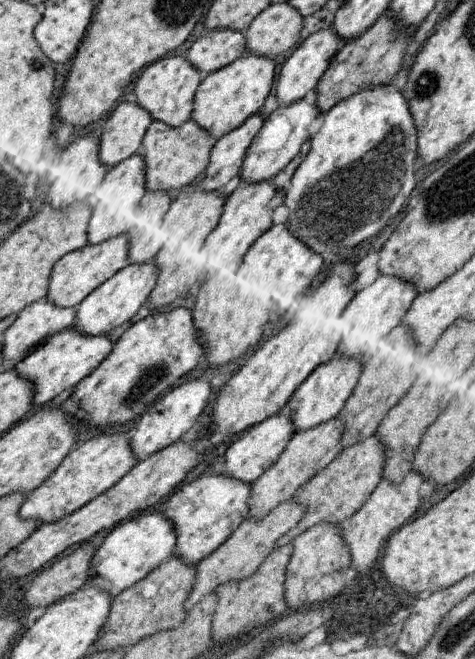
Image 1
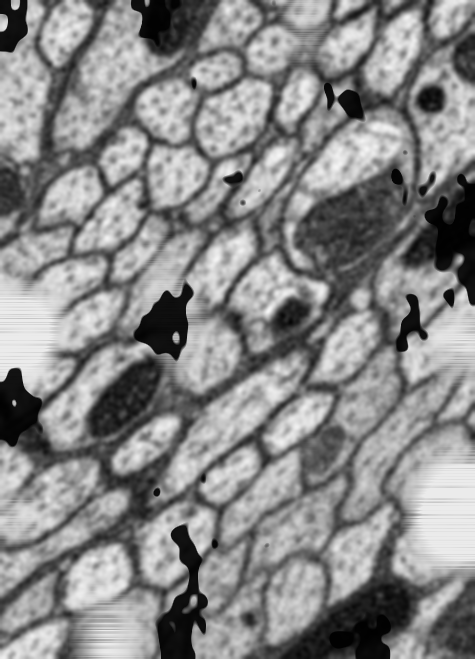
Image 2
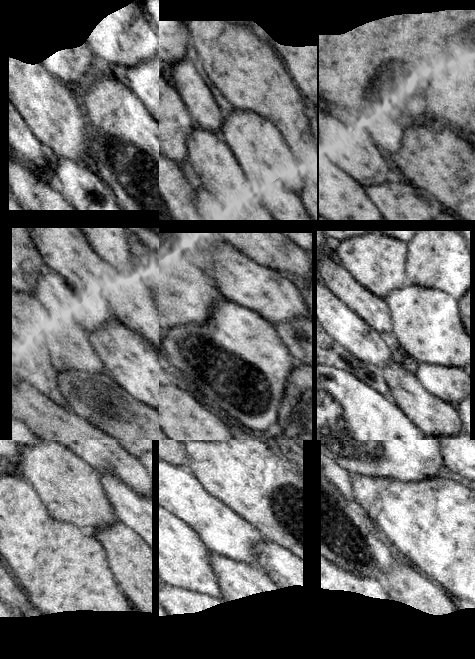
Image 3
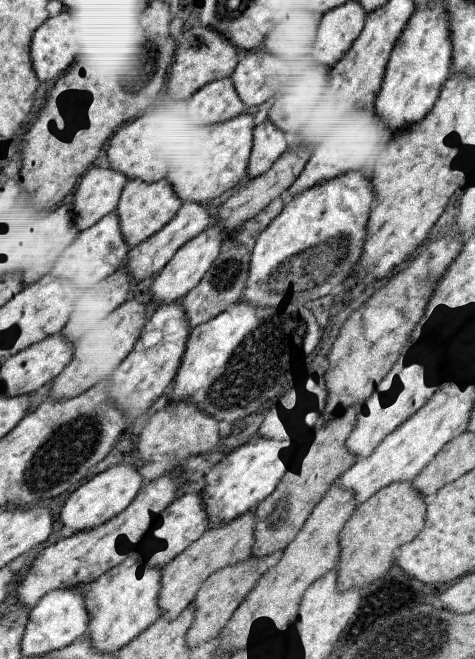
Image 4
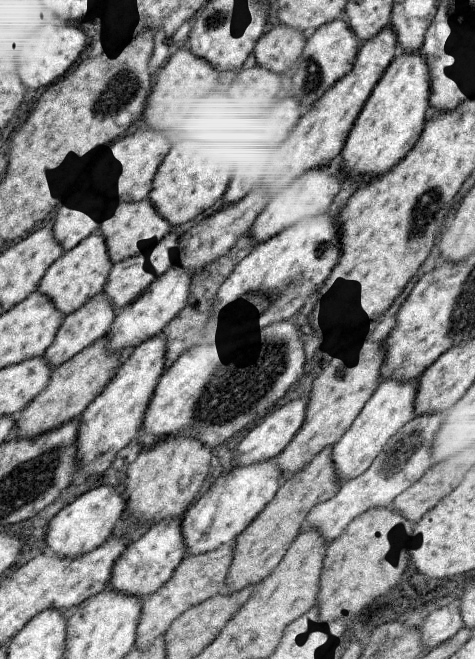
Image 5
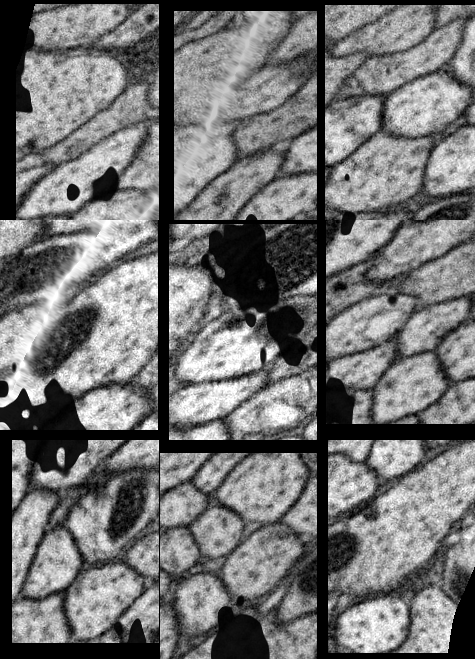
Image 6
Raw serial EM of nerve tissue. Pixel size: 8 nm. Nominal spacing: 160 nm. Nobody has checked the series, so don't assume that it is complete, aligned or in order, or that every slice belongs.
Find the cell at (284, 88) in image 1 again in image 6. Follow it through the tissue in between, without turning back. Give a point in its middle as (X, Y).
(212, 475)

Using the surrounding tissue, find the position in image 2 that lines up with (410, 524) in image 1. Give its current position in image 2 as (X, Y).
(404, 521)

